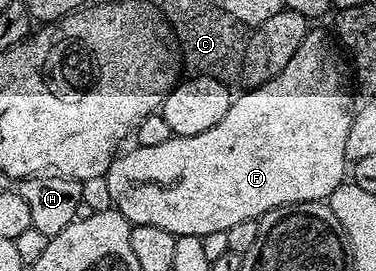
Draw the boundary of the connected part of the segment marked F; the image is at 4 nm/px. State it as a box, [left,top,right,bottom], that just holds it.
[104,28,355,238]

